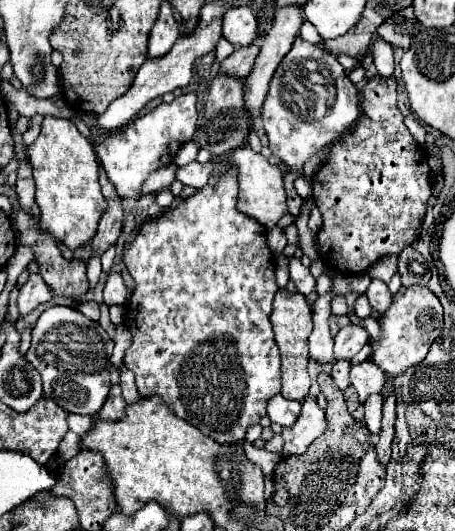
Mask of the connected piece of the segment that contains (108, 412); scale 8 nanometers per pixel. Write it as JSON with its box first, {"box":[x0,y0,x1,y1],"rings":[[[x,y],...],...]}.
{"box":[97,386,125,422],"rings":[[[111,386],[111,392],[107,396],[107,402],[103,404],[101,412],[97,414],[99,420],[111,420],[111,422],[117,422],[125,416],[125,400],[121,396],[121,388],[119,386]]]}

